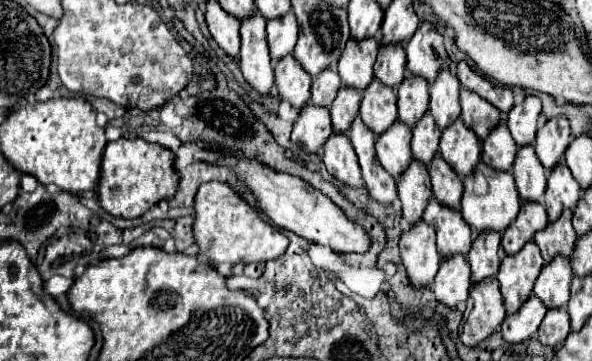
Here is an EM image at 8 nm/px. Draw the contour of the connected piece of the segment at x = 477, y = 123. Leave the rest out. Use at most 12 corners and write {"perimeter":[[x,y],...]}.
{"perimeter":[[460,89],[460,119],[484,141],[500,111]]}

